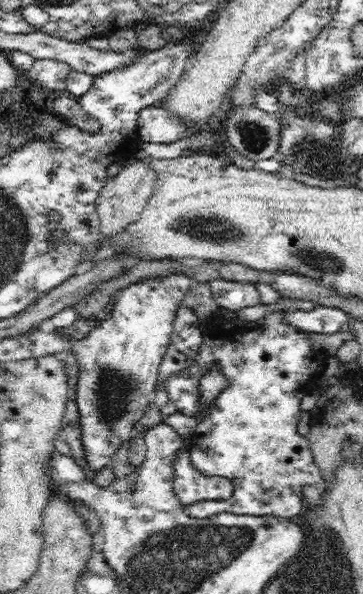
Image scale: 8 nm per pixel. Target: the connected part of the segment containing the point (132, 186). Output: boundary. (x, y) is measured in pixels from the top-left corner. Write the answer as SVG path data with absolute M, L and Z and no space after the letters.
M133 158L125 161L125 166L114 177L107 180L96 204L96 211L100 216L101 239L113 238L140 217L149 197L153 194L154 181L156 181L154 168L150 168L142 160Z

